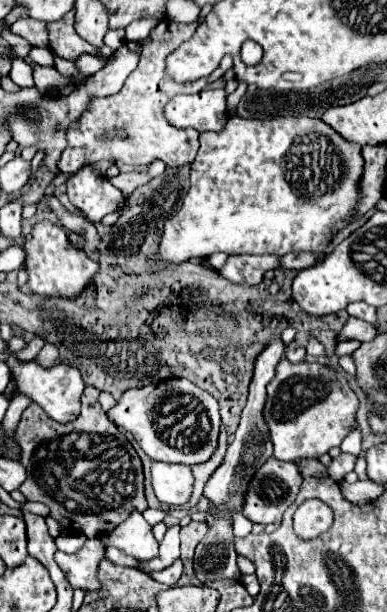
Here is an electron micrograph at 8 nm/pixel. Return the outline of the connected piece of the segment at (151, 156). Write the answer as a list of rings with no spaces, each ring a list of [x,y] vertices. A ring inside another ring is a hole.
[[[187,24],[157,26],[143,44],[139,42],[129,44],[131,50],[137,50],[141,54],[139,66],[129,74],[129,78],[125,80],[123,88],[117,94],[107,96],[103,100],[91,100],[89,108],[85,110],[85,116],[75,120],[75,124],[67,128],[67,148],[61,152],[61,160],[59,160],[59,170],[63,174],[71,174],[81,166],[95,164],[99,160],[113,160],[113,162],[133,164],[133,166],[151,164],[153,160],[163,160],[169,168],[185,166],[195,160],[195,154],[199,150],[199,132],[191,128],[189,130],[173,128],[163,116],[163,106],[173,96],[197,94],[207,84],[211,84],[217,76],[217,74],[211,74],[195,82],[179,84],[165,74],[165,58],[169,56],[169,52],[179,48],[183,40],[187,40],[195,32],[195,28],[197,26],[187,26]],[[111,130],[125,130],[129,138],[127,140],[103,140],[101,136]]]

